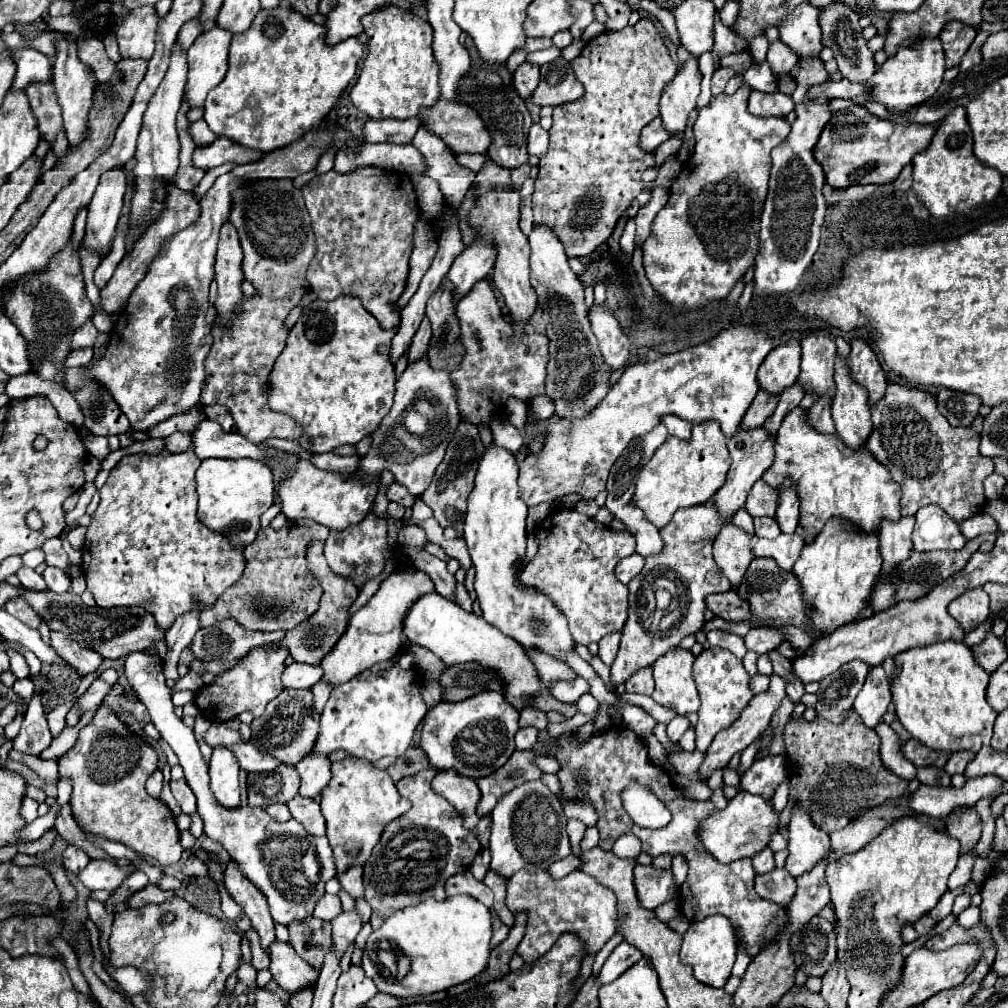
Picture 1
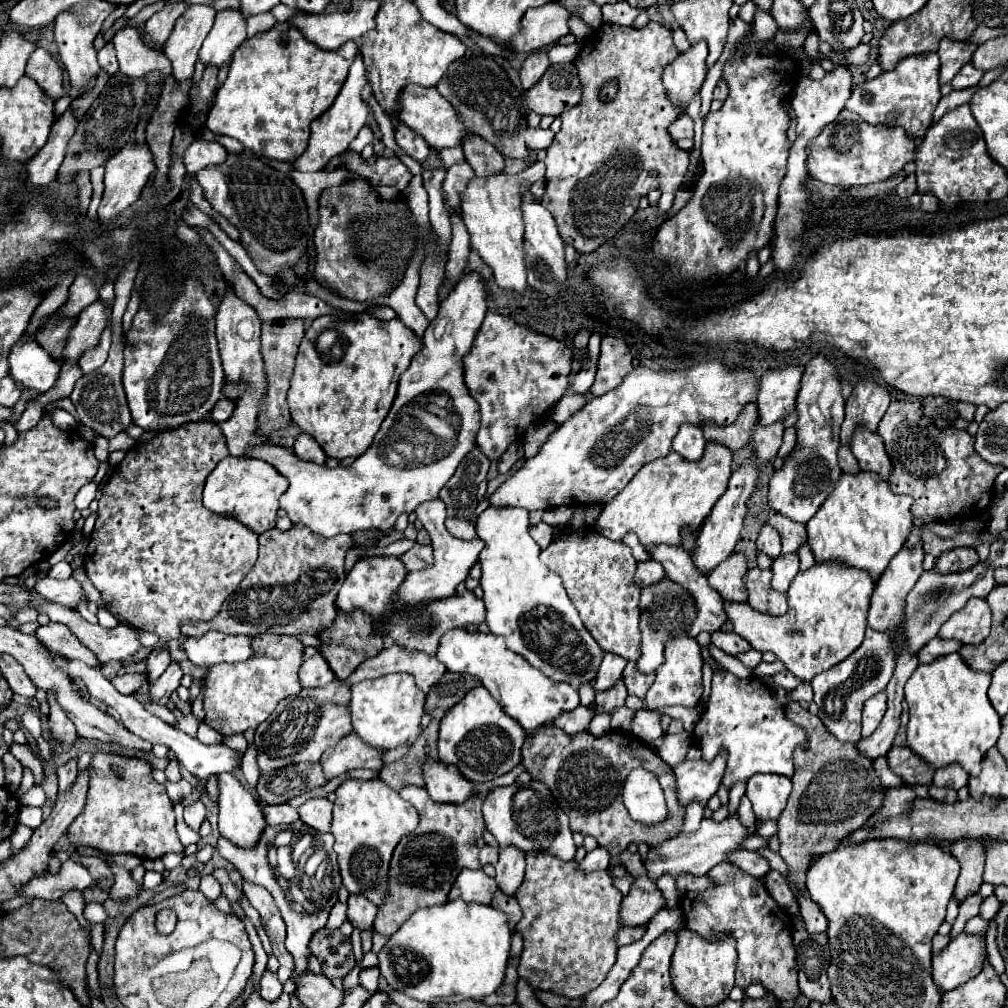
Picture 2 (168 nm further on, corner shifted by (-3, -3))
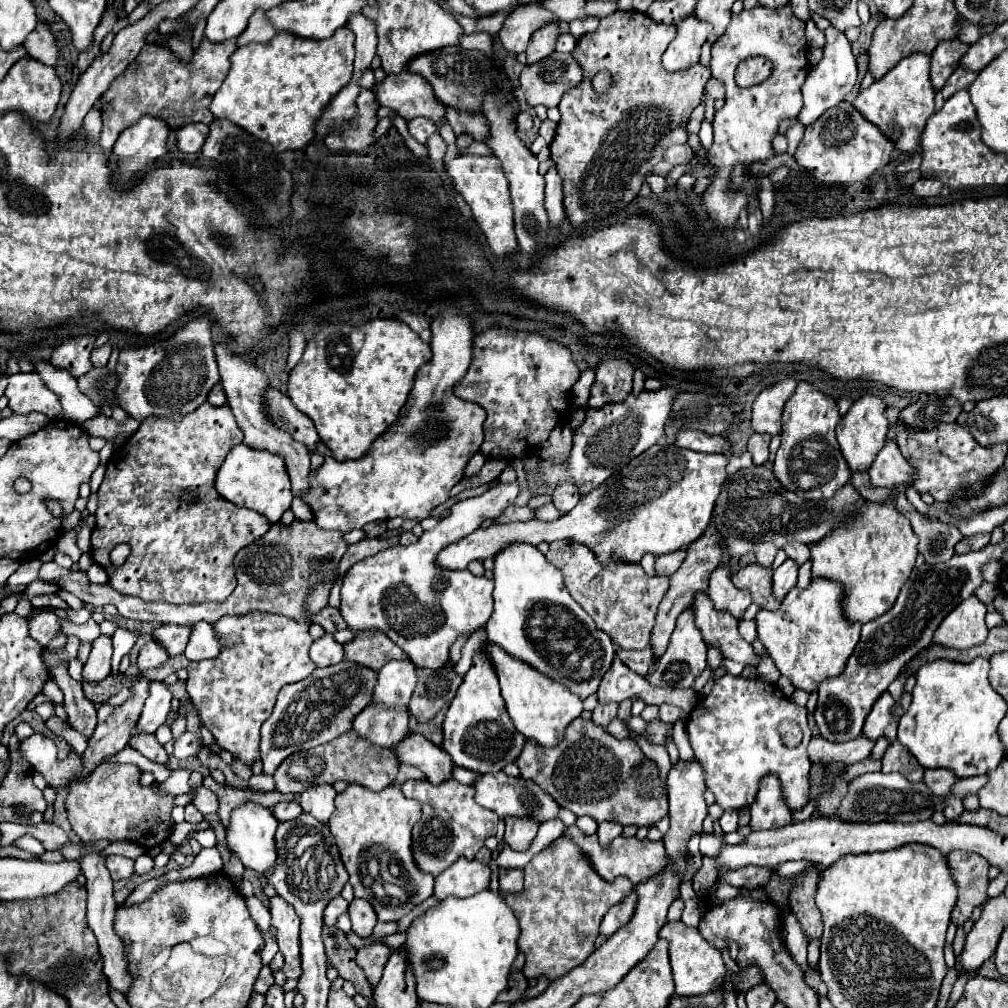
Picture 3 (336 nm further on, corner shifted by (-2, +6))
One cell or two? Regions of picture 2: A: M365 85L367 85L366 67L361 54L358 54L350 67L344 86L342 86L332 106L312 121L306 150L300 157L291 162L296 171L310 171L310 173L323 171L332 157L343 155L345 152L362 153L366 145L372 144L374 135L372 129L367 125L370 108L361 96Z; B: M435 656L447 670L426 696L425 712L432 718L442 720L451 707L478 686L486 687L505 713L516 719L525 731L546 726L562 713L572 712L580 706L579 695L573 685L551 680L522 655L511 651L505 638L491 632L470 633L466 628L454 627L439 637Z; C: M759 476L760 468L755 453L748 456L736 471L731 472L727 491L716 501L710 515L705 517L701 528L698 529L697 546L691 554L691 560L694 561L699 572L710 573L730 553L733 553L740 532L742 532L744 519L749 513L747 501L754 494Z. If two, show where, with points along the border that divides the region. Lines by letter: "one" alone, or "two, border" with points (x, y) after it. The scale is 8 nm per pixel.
A: two, border (366, 125), (347, 145), (347, 151)
B: two, border (447, 670), (472, 674), (482, 685)
C: one

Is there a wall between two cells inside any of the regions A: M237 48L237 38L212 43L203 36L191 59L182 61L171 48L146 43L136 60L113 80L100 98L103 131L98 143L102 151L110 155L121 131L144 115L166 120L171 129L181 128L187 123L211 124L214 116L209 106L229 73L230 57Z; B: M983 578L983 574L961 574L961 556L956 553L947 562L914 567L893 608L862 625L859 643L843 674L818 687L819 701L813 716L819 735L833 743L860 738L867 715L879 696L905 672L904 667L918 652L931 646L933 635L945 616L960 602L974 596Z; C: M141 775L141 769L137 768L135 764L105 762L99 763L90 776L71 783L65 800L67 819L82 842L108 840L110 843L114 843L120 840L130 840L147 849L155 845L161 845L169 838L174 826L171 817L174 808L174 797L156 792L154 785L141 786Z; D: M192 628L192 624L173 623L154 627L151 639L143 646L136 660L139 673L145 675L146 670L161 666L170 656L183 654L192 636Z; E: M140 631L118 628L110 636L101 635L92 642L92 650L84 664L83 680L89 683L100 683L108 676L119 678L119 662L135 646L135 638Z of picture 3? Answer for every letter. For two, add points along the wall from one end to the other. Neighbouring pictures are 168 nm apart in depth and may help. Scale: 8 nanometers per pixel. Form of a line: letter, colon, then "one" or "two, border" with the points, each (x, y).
A: one
B: one
C: one
D: two, border (151, 637), (159, 640), (170, 655)
E: two, border (111, 637), (113, 648), (111, 655), (112, 674)

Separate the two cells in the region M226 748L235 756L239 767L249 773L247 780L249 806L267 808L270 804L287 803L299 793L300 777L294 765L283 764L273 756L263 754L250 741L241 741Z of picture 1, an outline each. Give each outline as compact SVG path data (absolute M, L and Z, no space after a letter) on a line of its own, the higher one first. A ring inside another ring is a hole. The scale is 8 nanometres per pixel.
M241 741L226 748L235 756L239 767L248 773L272 772L282 764L273 756L257 750L257 747L253 746L250 741Z
M280 764L272 772L249 773L248 805L267 808L270 804L287 803L299 793L300 777L294 765Z

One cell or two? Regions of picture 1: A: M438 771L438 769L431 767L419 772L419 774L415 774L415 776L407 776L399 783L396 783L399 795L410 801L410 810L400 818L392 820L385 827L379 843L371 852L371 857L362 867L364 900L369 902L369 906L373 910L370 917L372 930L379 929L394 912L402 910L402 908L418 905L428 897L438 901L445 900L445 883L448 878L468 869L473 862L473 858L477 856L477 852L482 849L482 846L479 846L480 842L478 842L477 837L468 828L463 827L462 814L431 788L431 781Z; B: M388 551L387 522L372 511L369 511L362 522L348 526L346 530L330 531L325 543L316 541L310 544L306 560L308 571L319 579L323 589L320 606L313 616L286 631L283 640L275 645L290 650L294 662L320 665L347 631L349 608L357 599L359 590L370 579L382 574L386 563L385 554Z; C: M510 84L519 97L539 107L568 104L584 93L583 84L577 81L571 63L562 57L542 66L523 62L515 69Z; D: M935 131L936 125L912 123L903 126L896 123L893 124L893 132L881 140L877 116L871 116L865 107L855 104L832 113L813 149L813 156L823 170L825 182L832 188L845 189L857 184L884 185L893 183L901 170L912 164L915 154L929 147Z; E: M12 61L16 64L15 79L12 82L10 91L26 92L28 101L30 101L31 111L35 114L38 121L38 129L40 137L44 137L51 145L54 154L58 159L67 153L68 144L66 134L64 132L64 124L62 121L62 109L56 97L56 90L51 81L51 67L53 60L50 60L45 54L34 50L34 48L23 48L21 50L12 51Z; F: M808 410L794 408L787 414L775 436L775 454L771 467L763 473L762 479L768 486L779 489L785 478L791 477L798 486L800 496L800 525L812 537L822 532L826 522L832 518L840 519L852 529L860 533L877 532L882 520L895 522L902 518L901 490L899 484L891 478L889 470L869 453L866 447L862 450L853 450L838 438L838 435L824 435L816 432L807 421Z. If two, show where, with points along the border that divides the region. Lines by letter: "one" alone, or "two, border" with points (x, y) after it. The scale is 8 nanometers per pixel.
A: one
B: two, border (324, 543), (323, 555), (326, 563), (336, 573), (349, 577), (359, 589)
C: two, border (540, 66), (538, 84), (529, 99)
D: one
E: two, border (50, 80), (32, 83), (24, 91)
F: one

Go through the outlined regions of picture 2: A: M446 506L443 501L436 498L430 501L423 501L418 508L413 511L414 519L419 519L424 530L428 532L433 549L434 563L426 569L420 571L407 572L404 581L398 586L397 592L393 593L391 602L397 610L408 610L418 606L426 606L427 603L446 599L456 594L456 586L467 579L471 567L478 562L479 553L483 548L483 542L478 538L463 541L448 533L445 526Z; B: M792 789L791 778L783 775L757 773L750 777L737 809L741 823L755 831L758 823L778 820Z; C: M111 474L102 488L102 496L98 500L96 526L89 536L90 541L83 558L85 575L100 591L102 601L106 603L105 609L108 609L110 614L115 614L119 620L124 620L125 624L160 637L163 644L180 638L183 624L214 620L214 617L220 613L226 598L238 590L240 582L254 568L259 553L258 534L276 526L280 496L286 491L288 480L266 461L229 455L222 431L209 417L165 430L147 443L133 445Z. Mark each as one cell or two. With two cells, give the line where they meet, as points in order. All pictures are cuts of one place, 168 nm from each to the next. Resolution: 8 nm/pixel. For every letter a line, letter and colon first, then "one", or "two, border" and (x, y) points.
A: one
B: two, border (745, 795), (750, 801), (758, 822)
C: two, border (228, 453), (205, 478), (202, 504), (212, 512), (239, 520), (257, 534)

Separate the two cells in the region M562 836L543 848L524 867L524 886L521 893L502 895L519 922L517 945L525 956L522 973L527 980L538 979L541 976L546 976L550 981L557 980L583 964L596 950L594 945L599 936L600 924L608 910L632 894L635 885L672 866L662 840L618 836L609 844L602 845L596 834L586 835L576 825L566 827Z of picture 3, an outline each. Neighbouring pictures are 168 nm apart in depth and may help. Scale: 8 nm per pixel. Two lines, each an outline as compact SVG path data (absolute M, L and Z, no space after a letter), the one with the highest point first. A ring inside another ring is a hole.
M568 826L562 836L572 840L579 847L581 853L589 863L593 865L595 872L606 880L613 882L618 876L626 876L633 885L656 876L661 870L672 866L670 858L667 857L662 840L651 841L650 839L640 840L633 837L618 836L607 845L602 845L596 834L586 835L578 826Z
M557 838L543 848L524 867L521 893L502 895L519 922L517 945L525 956L522 969L525 978L546 976L550 981L557 980L583 964L596 950L594 945L603 916L632 894L634 888L626 876L618 876L613 882L603 880L579 847L568 838Z

